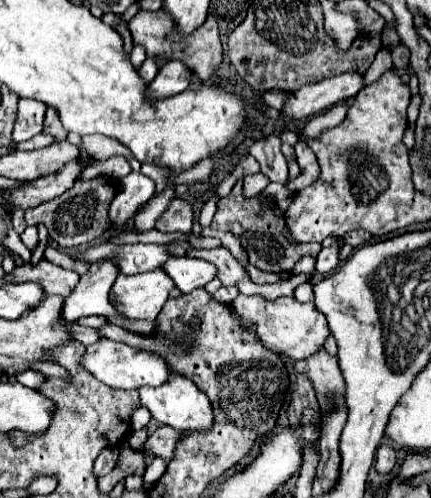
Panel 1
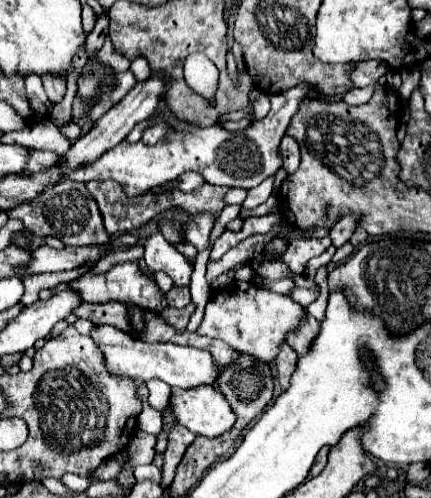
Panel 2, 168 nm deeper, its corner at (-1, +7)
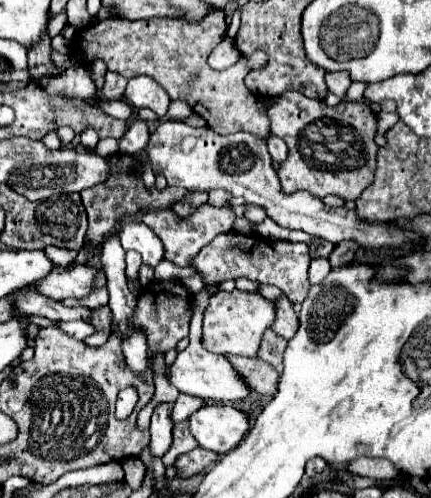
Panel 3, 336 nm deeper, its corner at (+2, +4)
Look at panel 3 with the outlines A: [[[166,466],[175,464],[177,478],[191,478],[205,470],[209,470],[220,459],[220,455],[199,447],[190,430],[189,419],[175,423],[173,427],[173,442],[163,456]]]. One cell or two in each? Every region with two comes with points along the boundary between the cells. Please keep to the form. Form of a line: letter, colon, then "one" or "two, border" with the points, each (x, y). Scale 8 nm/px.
A: two, border (198, 447), (183, 453), (175, 463)

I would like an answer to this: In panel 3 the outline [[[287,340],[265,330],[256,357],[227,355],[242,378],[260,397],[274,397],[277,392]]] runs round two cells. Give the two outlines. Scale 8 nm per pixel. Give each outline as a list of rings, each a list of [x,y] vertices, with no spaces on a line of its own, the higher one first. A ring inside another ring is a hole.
[[[271,328],[265,330],[260,341],[256,357],[271,364],[278,373],[283,372],[283,356],[287,347],[287,340],[275,334]]]
[[[227,355],[227,358],[257,395],[260,397],[276,395],[281,373],[278,373],[271,364],[259,360],[258,357]]]

